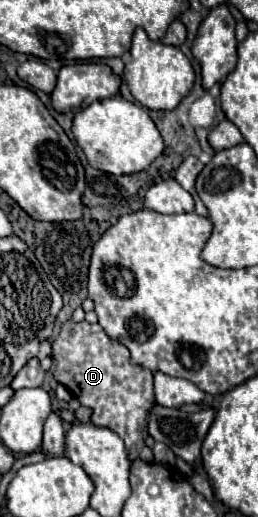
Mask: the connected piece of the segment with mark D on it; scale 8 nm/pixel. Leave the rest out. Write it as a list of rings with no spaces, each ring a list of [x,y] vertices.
[[[67,320],[61,326],[59,336],[53,340],[53,378],[63,384],[81,406],[91,408],[91,424],[111,428],[127,446],[129,458],[135,460],[145,446],[147,438],[147,416],[155,406],[153,394],[153,372],[131,364],[131,356],[123,344],[111,340],[99,324]]]

